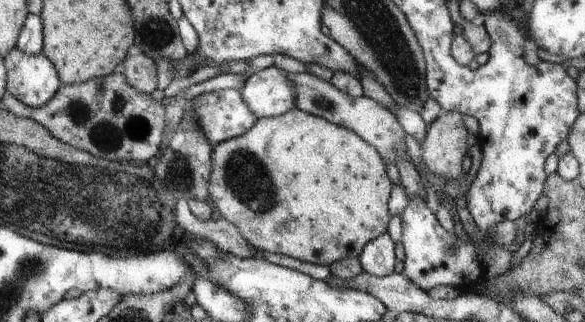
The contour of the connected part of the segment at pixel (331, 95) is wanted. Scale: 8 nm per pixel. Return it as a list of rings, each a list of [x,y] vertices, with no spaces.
[[[288,74],[297,90],[297,104],[294,108],[325,118],[327,121],[344,126],[347,129],[353,129],[355,133],[358,133],[358,136],[363,137],[377,149],[381,156],[385,158],[386,164],[396,164],[397,155],[408,154],[406,141],[404,141],[407,132],[390,109],[366,95],[363,97],[350,96],[349,93],[342,92],[330,81],[324,81],[314,74]]]

